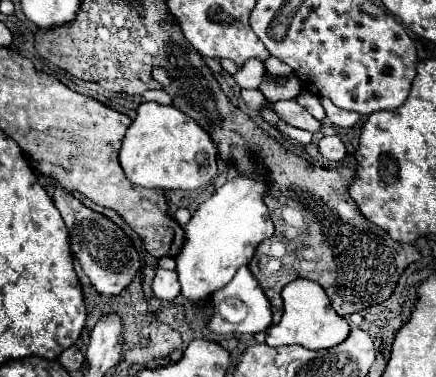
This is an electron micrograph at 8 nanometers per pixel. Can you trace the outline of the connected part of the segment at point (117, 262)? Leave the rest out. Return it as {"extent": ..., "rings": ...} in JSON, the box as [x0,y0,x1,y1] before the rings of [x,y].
{"extent":[53,187,139,295],"rings":[[[59,187],[55,189],[53,201],[69,229],[71,251],[79,259],[91,285],[103,295],[119,295],[121,289],[125,289],[131,283],[131,279],[139,273],[139,255],[133,249],[131,239],[113,221],[109,221],[101,213],[91,211],[79,199],[75,199],[71,193]]]}

